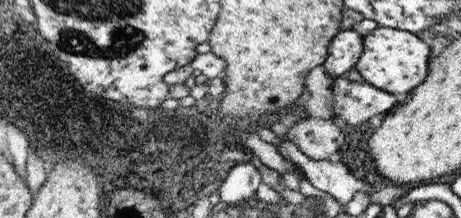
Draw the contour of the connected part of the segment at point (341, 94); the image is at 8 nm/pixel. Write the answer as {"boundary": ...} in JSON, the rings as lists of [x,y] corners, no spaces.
{"boundary":[[[346,76],[333,80],[331,94],[332,97],[334,97],[335,116],[340,116],[348,126],[358,126],[358,124],[362,124],[362,122],[366,122],[366,120],[376,117],[377,114],[386,113],[387,111],[392,110],[398,103],[396,101],[396,96],[393,93],[385,92],[385,90],[380,88],[375,88],[374,85],[370,85],[366,81],[364,83],[350,82]]]}

